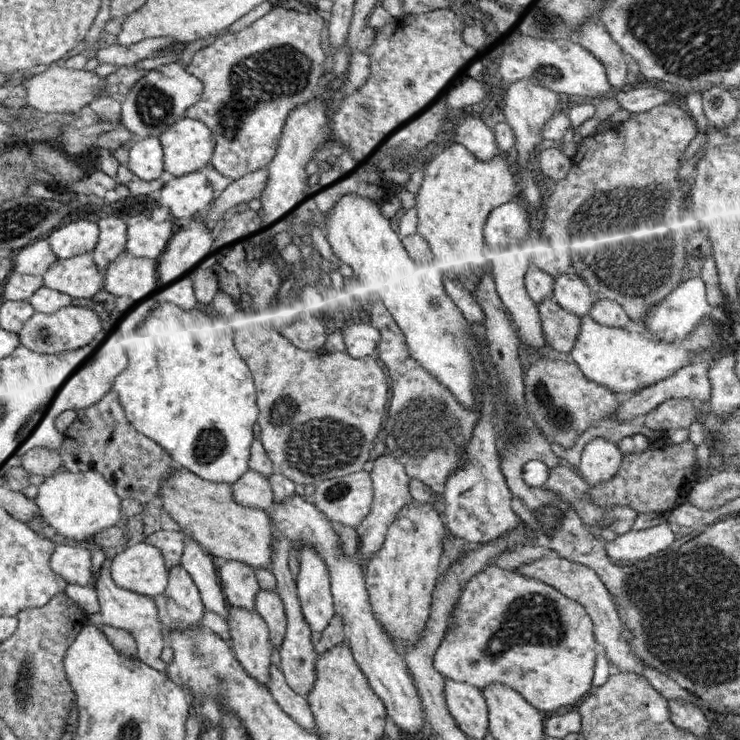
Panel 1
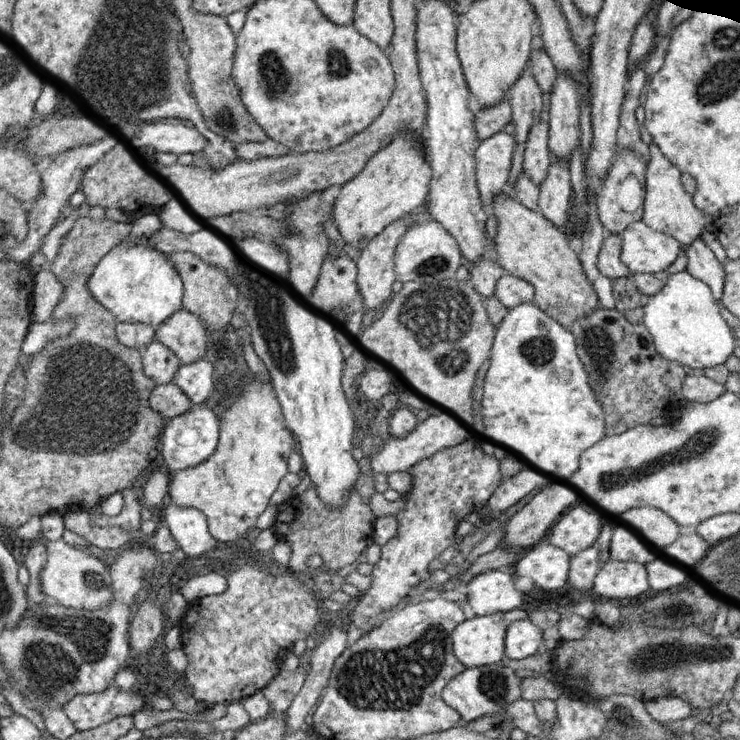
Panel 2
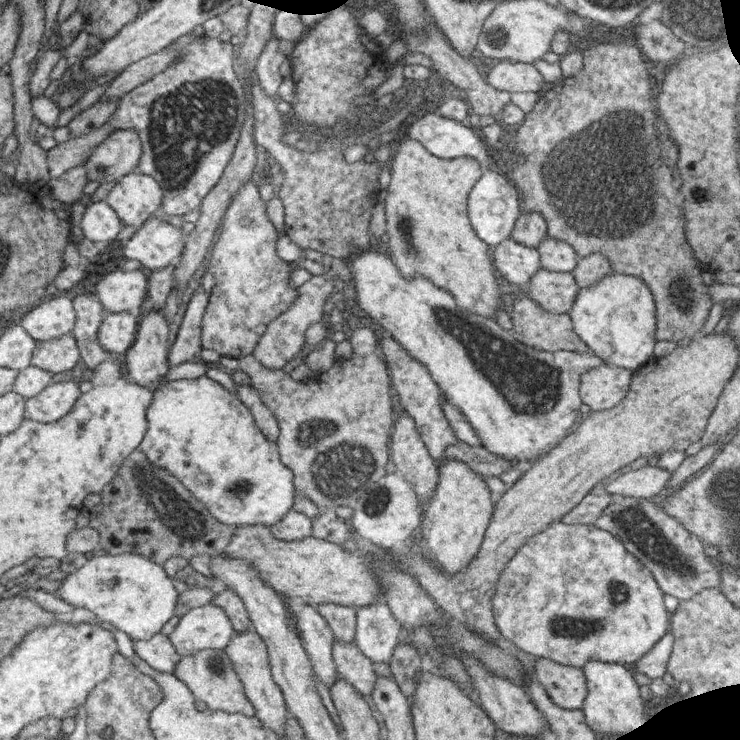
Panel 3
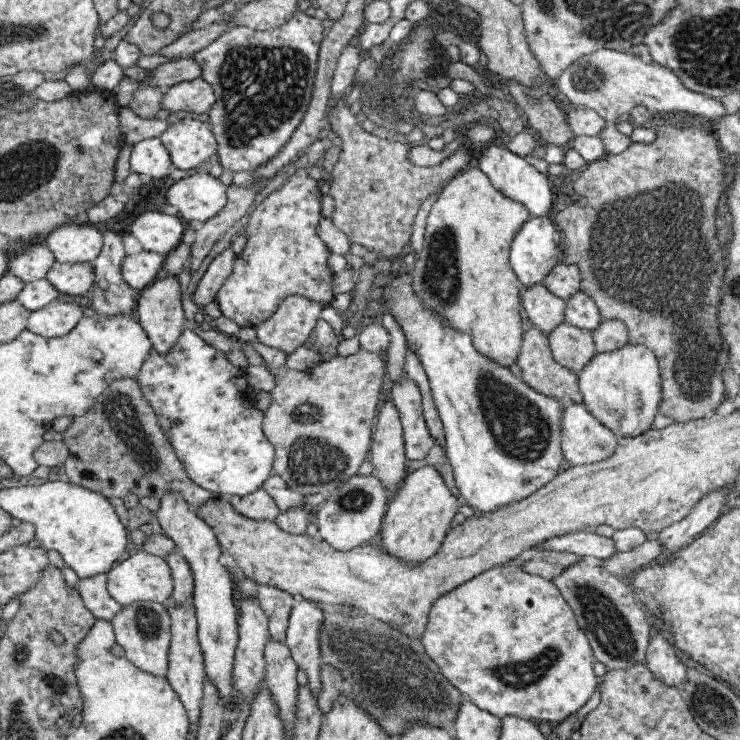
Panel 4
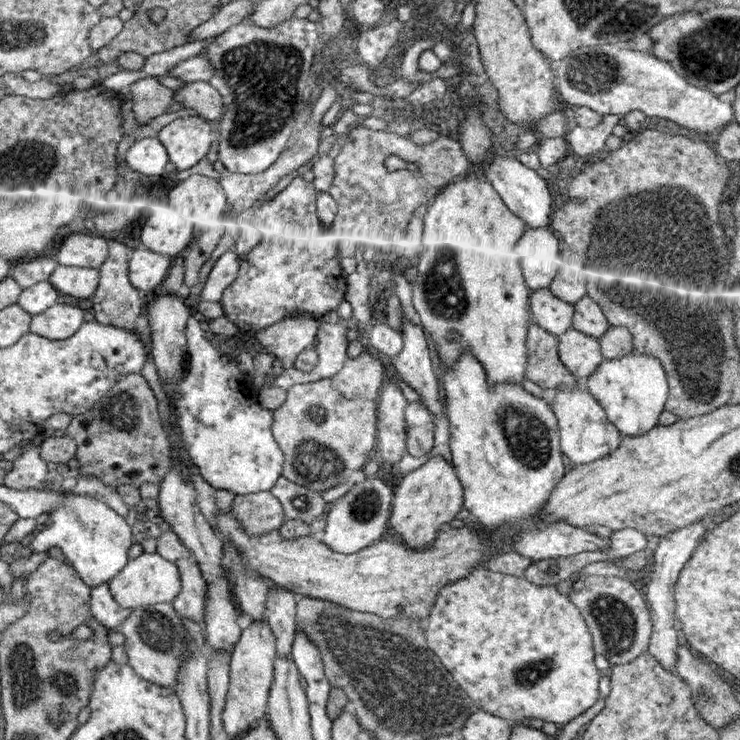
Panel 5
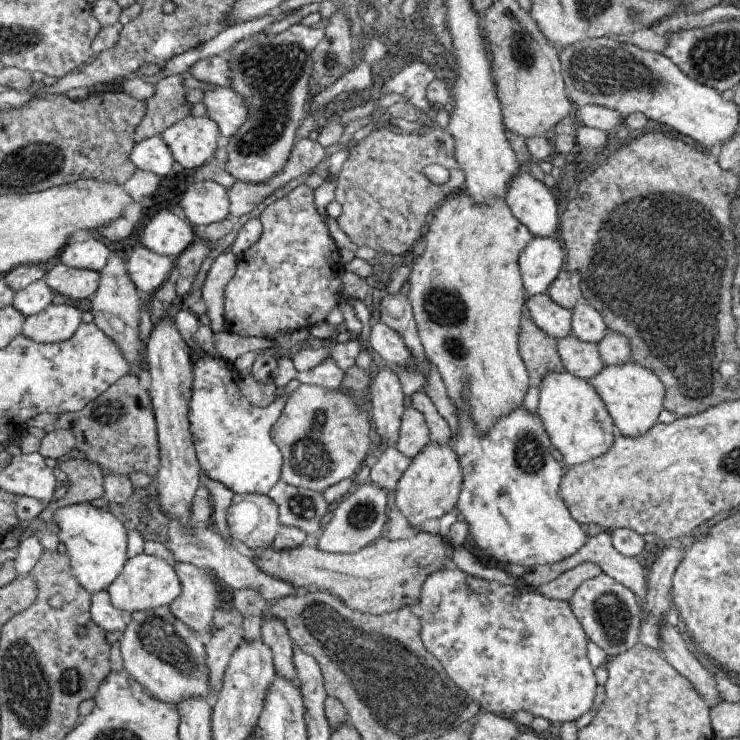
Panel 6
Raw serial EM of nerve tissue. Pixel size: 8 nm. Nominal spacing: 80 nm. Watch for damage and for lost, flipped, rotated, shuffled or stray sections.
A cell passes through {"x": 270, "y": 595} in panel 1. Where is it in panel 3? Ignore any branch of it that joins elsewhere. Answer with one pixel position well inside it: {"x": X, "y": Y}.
{"x": 350, "y": 663}

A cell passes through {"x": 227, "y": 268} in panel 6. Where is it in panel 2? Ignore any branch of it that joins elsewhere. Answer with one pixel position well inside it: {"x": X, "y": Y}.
{"x": 507, "y": 493}

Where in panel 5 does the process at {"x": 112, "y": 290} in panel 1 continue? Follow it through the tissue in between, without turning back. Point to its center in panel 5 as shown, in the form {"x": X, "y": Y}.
{"x": 146, "y": 270}

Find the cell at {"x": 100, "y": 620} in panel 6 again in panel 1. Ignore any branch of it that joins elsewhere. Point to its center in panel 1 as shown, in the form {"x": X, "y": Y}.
{"x": 71, "y": 564}

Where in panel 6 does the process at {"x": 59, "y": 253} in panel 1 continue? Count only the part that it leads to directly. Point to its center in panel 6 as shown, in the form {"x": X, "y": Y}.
{"x": 91, "y": 255}

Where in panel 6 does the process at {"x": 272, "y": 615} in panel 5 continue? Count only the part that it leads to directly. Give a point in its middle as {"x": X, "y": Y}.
{"x": 274, "y": 633}

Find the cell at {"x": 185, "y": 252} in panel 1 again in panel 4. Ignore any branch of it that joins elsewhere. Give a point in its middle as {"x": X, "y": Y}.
{"x": 159, "y": 312}

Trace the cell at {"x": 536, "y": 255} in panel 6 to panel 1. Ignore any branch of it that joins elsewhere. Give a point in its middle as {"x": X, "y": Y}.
{"x": 506, "y": 224}

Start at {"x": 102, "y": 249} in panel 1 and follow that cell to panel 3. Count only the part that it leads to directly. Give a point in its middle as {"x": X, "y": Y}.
{"x": 89, "y": 313}

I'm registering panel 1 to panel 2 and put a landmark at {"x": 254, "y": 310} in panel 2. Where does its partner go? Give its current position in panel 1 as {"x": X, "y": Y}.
{"x": 504, "y": 373}

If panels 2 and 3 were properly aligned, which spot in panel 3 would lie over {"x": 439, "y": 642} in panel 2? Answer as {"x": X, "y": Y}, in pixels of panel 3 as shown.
{"x": 165, "y": 175}

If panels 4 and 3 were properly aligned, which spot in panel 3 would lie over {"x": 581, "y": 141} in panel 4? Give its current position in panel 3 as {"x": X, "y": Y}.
{"x": 514, "y": 94}

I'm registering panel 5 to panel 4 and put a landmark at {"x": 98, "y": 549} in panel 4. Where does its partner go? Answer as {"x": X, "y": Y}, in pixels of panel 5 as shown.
{"x": 102, "y": 550}

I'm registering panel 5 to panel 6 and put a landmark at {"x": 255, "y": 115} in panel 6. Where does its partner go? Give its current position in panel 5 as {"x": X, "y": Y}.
{"x": 251, "y": 114}

